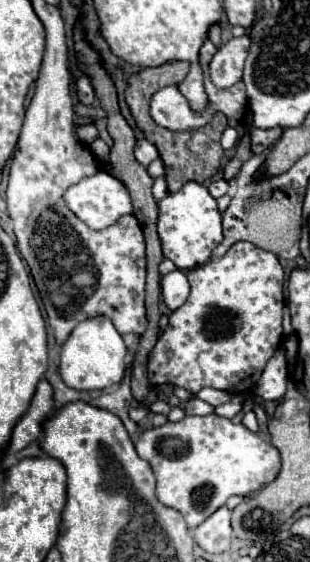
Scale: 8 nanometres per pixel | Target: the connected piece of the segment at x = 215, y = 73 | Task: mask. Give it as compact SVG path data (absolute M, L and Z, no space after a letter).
M249 36L231 38L227 44L219 46L209 64L209 74L215 86L229 88L243 76L243 64L249 50Z

